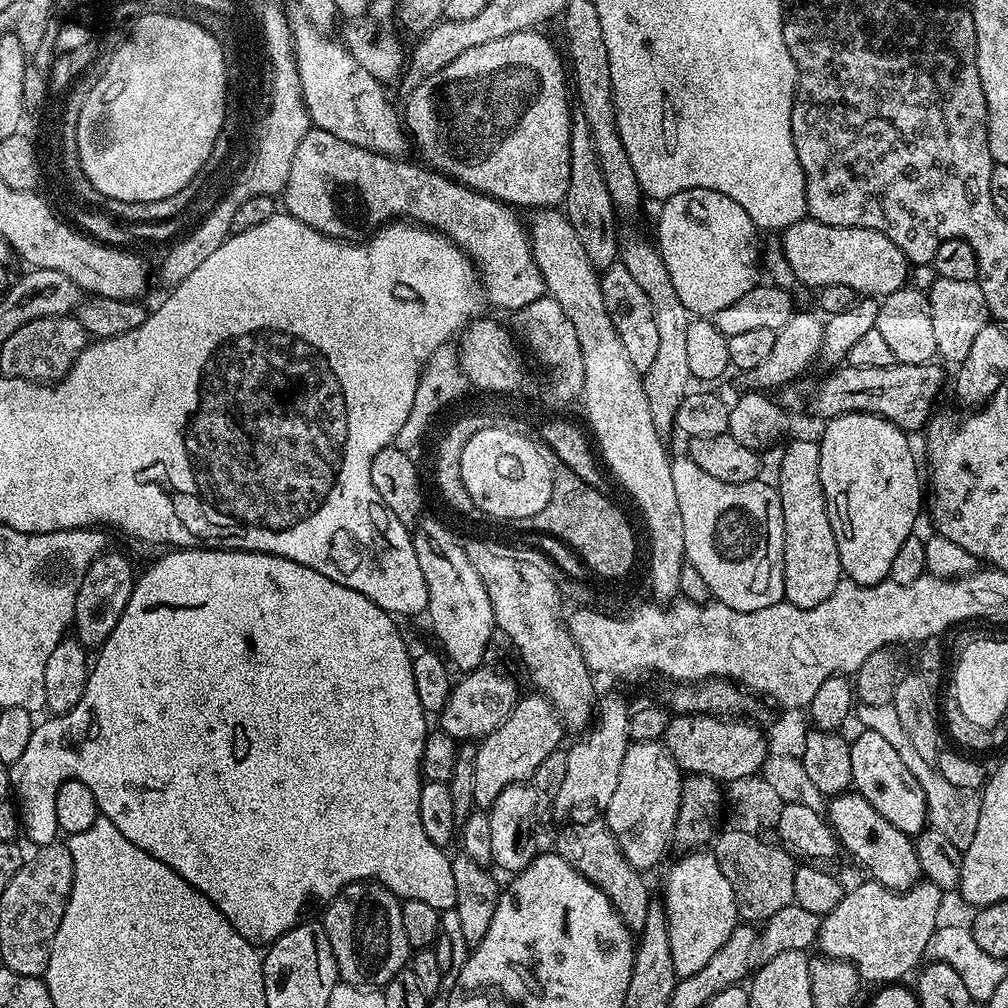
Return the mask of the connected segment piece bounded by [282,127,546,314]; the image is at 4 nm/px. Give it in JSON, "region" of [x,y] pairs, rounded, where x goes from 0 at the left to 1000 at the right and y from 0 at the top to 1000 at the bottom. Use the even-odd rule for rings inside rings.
{"region":[[[307,126],[304,137],[296,141],[296,150],[292,152],[292,161],[288,161],[288,177],[280,191],[280,202],[284,205],[285,213],[299,218],[304,224],[315,228],[321,234],[341,239],[341,224],[331,214],[327,187],[331,181],[351,181],[359,188],[359,198],[365,202],[363,221],[366,227],[372,228],[396,216],[401,220],[417,223],[418,226],[428,226],[448,238],[468,259],[479,293],[492,306],[501,306],[504,312],[510,311],[518,304],[526,304],[526,300],[541,293],[540,277],[530,260],[528,244],[524,237],[521,219],[516,219],[513,207],[507,202],[500,202],[485,194],[483,190],[472,190],[463,187],[456,180],[441,175],[420,162],[408,163],[405,157],[380,155],[374,151],[363,149],[354,143],[339,141],[339,137],[331,137],[331,133],[323,133],[323,129]]]}

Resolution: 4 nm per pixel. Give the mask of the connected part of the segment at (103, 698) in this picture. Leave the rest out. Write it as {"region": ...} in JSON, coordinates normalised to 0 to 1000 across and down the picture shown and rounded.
{"region":[[[177,544],[164,548],[167,549],[157,553],[140,571],[138,568],[134,572],[129,597],[125,597],[125,601],[121,605],[121,613],[117,613],[117,621],[113,621],[109,633],[105,633],[105,637],[99,640],[90,656],[87,676],[81,685],[81,692],[77,692],[77,700],[73,700],[68,706],[49,709],[47,711],[49,714],[45,718],[37,717],[33,721],[30,737],[26,740],[26,745],[22,747],[22,752],[18,752],[18,756],[8,763],[8,776],[14,780],[14,790],[18,795],[18,810],[22,814],[23,824],[24,821],[28,824],[28,833],[32,839],[50,837],[57,832],[58,822],[54,804],[56,789],[65,775],[76,774],[89,780],[89,788],[93,788],[98,809],[113,815],[113,819],[117,819],[117,823],[121,823],[121,827],[125,827],[125,831],[129,831],[129,835],[133,835],[133,839],[145,843],[145,847],[157,851],[157,855],[172,861],[186,877],[198,884],[227,913],[232,919],[232,923],[236,923],[239,933],[245,933],[251,938],[269,937],[280,927],[287,925],[292,918],[299,916],[305,910],[302,908],[309,901],[315,900],[314,902],[316,902],[318,899],[325,898],[343,878],[358,873],[380,877],[392,889],[396,889],[398,894],[424,895],[426,899],[438,903],[451,901],[450,863],[445,846],[440,846],[443,844],[438,838],[427,835],[427,831],[423,831],[423,823],[419,823],[419,812],[415,809],[415,792],[419,777],[417,757],[427,719],[425,719],[426,711],[422,707],[419,696],[415,696],[415,685],[411,685],[410,648],[405,647],[404,641],[401,640],[401,635],[397,632],[396,625],[393,624],[392,617],[394,618],[394,616],[386,608],[379,606],[374,599],[367,597],[367,593],[355,589],[355,585],[347,585],[343,581],[315,569],[315,565],[308,565],[308,562],[300,562],[296,558],[279,552],[269,552],[263,548],[233,548],[231,544]]]}

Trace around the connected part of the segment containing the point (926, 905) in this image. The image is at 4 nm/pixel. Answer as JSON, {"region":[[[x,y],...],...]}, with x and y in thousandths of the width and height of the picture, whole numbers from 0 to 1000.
{"region":[[[864,871],[858,874],[850,881],[842,880],[835,895],[816,909],[812,940],[818,948],[845,955],[854,973],[885,978],[918,951],[919,935],[929,926],[938,886],[920,875],[910,875],[900,885],[889,885]]]}

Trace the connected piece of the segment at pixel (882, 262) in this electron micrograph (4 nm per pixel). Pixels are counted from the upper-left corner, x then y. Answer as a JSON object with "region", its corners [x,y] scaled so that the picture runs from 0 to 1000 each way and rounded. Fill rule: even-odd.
{"region":[[[799,216],[777,227],[776,253],[795,283],[812,288],[815,284],[843,284],[857,296],[876,296],[902,281],[899,252],[871,228],[819,224]]]}

